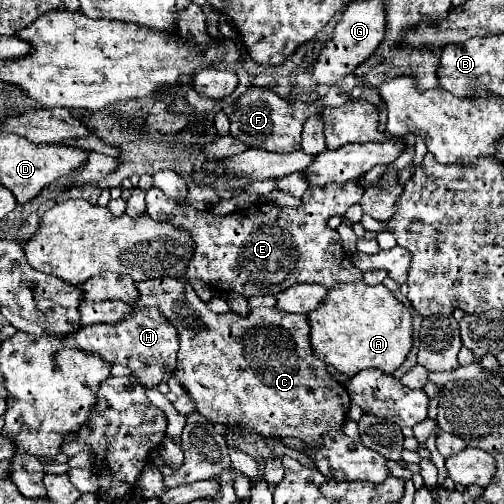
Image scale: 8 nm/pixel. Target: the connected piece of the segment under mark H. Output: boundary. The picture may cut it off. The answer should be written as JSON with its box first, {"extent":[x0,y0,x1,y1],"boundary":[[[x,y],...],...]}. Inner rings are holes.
{"extent":[63,308,179,388],"boundary":[[[135,308],[131,316],[125,316],[119,324],[93,324],[63,338],[63,346],[79,348],[101,356],[111,364],[127,366],[147,388],[155,388],[163,376],[175,372],[175,358],[179,350],[177,330],[155,308]]]}

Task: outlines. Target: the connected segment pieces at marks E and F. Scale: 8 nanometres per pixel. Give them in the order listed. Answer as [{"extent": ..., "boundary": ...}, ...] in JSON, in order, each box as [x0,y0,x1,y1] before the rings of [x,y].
[{"extent":[147,182,363,298],"boundary":[[[357,182],[309,185],[299,208],[259,202],[229,216],[215,216],[211,210],[195,210],[193,206],[169,200],[169,196],[153,186],[147,190],[147,214],[153,220],[191,232],[195,256],[187,266],[187,274],[199,278],[211,290],[221,294],[231,290],[245,298],[257,294],[275,296],[293,284],[321,284],[329,288],[337,282],[363,280],[363,272],[353,264],[353,256],[343,252],[337,230],[327,226],[331,216],[343,216],[361,196],[363,188]]]},{"extent":[227,86,325,152],"boundary":[[[249,86],[239,98],[237,108],[227,114],[229,118],[229,134],[243,142],[249,148],[263,148],[267,152],[295,152],[301,148],[301,130],[305,120],[315,114],[319,108],[323,108],[325,98],[315,104],[305,102],[287,102],[279,94],[275,94],[271,88],[263,86]]]}]

